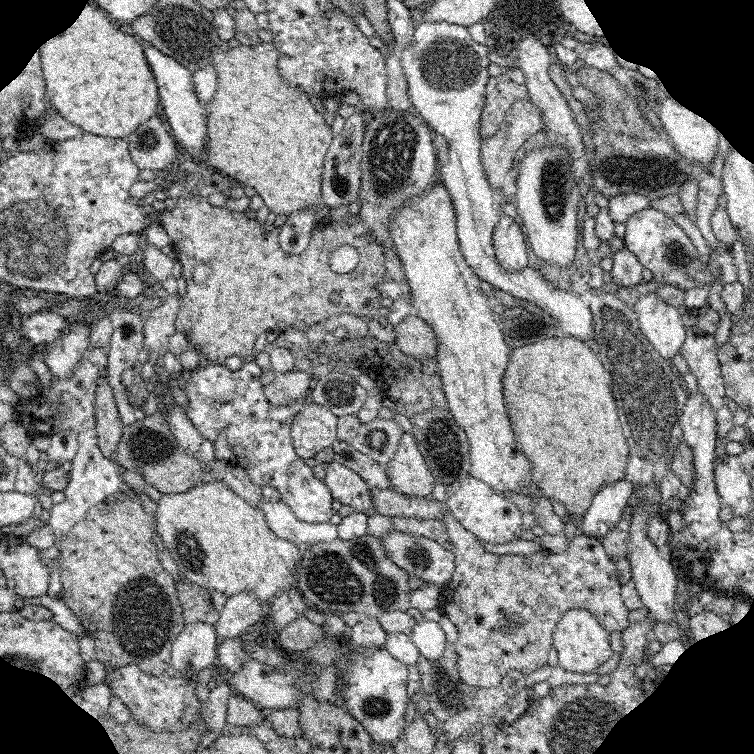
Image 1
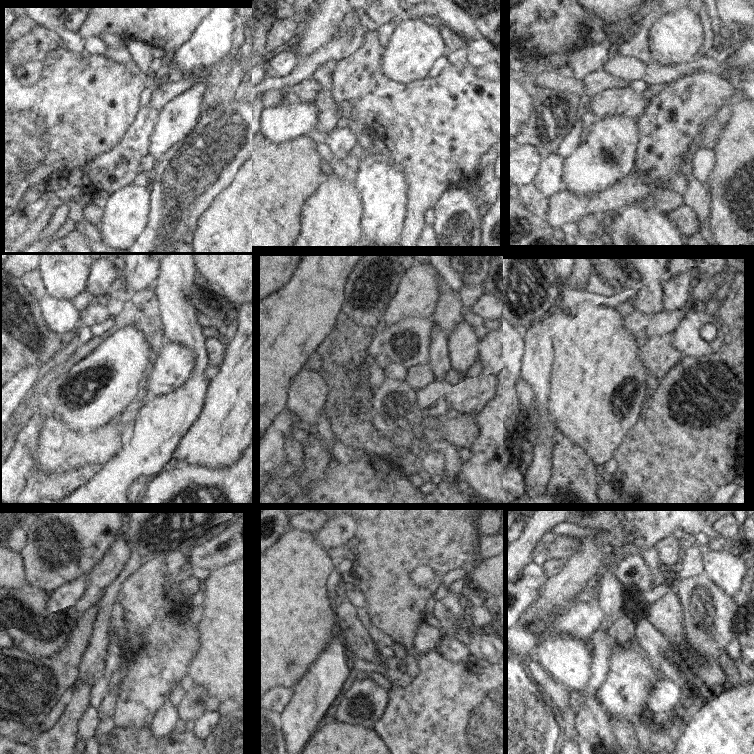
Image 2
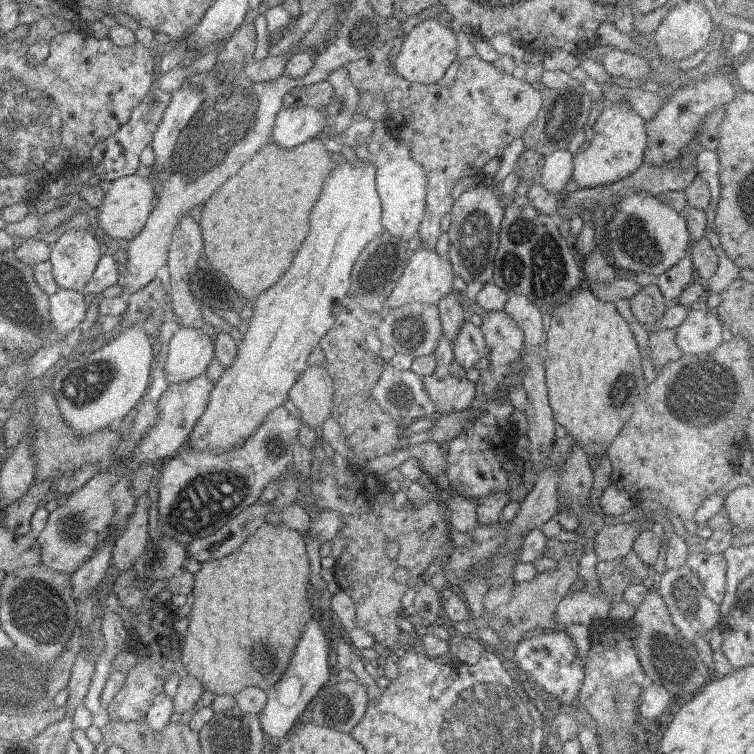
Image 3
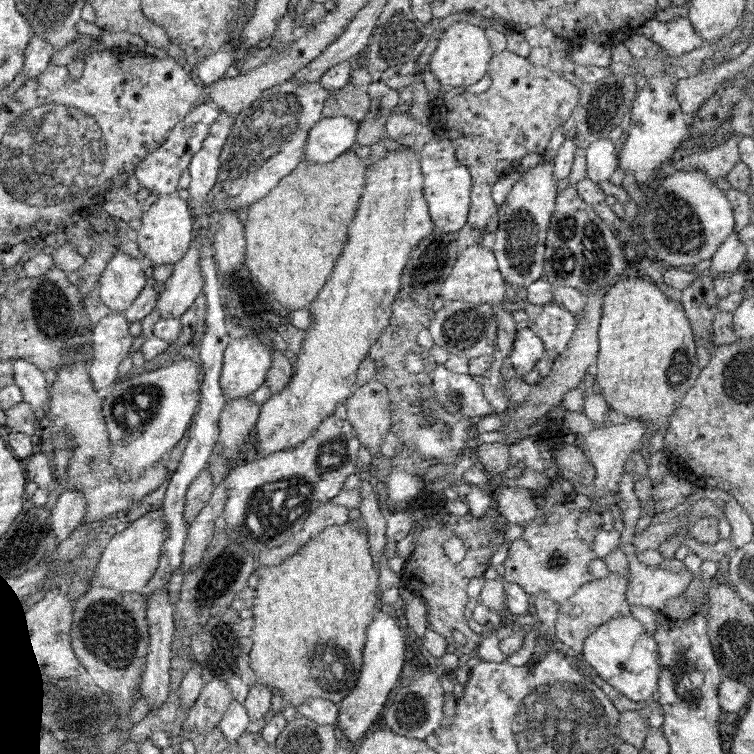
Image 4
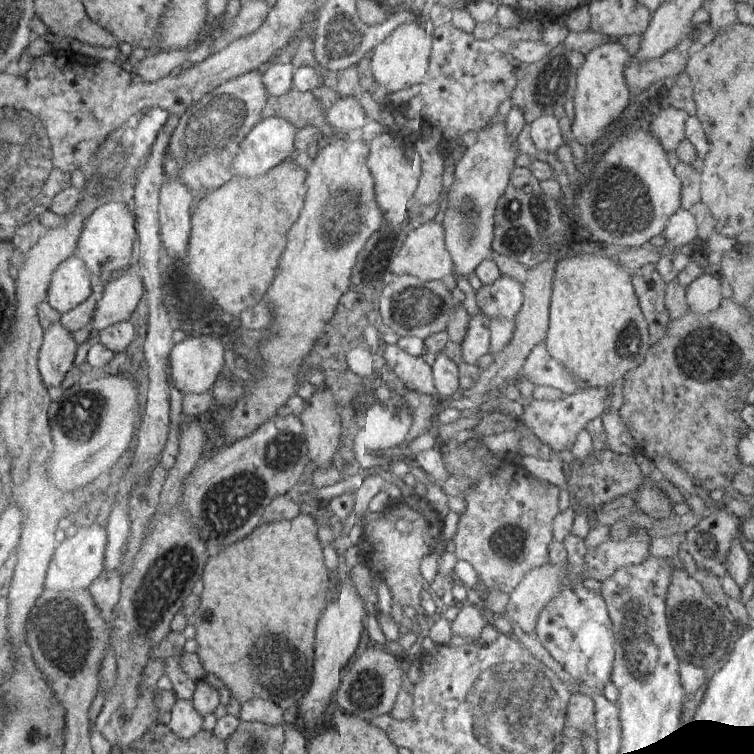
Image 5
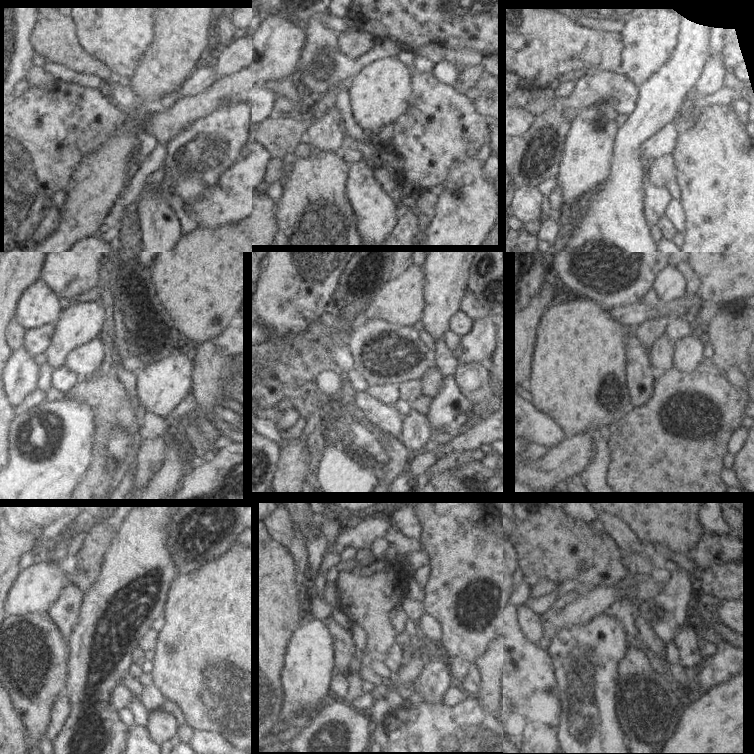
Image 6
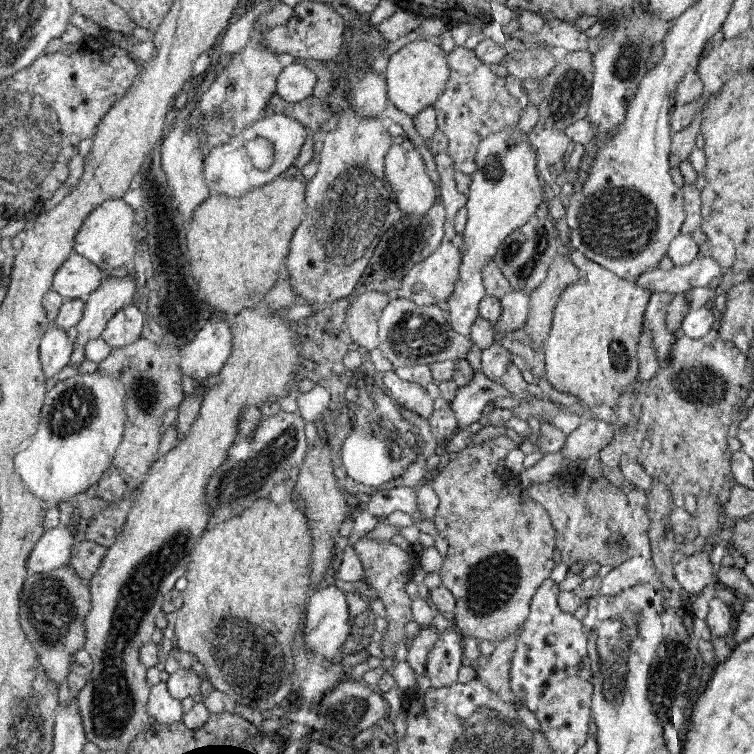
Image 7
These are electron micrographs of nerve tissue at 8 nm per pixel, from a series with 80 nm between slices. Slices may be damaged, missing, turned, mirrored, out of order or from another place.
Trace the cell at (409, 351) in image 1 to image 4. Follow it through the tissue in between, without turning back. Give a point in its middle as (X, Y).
(369, 411)

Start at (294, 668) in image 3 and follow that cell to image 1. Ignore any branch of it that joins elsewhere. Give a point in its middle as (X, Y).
(187, 117)

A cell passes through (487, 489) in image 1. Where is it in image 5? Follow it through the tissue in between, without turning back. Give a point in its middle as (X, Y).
(396, 183)

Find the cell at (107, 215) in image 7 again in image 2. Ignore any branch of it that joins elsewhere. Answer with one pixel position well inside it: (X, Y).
(126, 214)

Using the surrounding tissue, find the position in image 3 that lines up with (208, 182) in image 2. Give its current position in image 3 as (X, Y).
(216, 168)

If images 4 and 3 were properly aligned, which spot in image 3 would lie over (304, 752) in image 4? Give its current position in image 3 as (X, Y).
(229, 741)

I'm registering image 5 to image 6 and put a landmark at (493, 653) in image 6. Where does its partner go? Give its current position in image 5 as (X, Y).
(525, 593)

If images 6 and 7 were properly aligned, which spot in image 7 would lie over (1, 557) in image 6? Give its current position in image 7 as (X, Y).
(27, 516)

